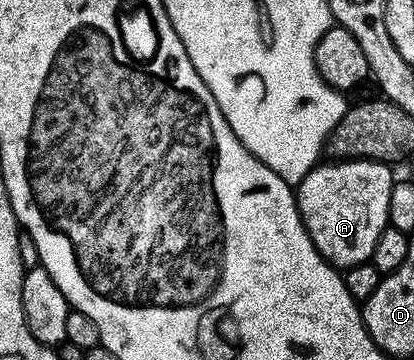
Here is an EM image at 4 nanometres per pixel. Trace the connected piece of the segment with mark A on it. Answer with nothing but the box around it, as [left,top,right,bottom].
[296,160,397,270]

